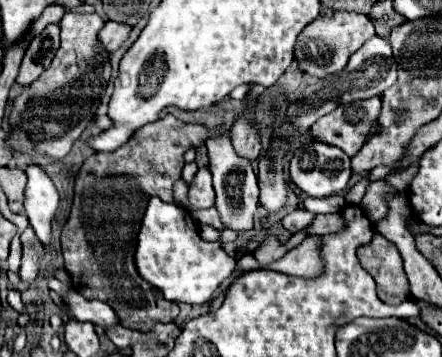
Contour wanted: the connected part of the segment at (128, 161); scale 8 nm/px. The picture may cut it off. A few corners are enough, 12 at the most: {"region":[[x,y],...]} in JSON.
{"region":[[167,114],[79,170],[65,270],[121,326],[179,314],[135,270],[147,200],[211,138]]}

